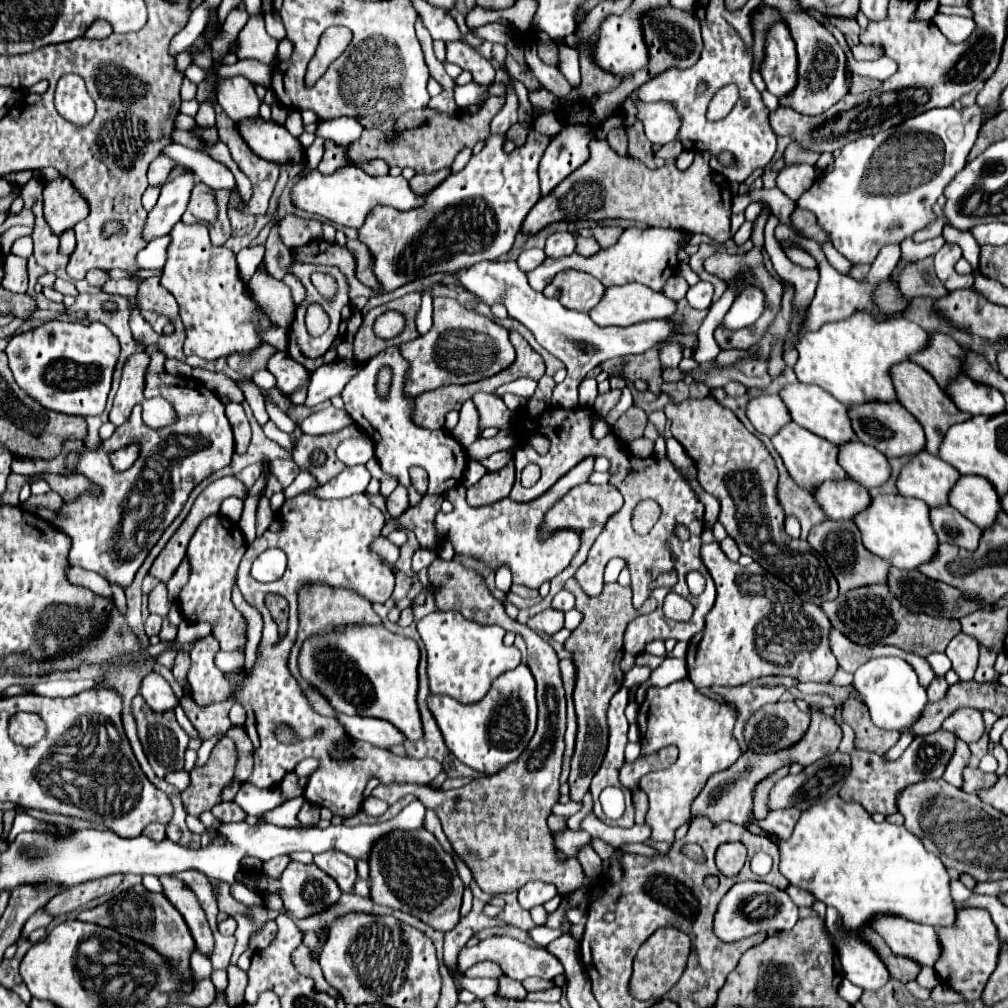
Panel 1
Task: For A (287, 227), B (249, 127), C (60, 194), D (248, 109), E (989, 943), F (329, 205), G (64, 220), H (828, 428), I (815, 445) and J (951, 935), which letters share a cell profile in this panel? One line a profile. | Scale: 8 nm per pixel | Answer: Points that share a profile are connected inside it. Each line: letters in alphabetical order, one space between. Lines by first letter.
A
B
C G
D
E J
F
H
I

